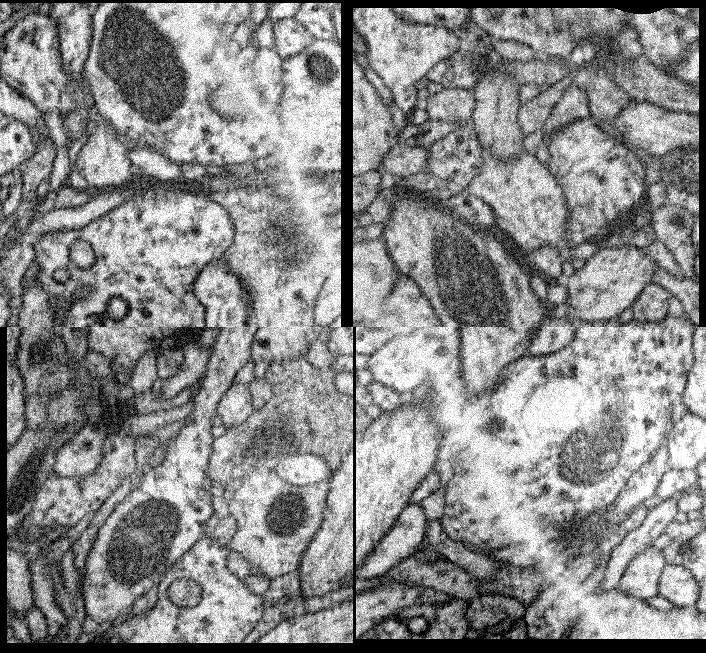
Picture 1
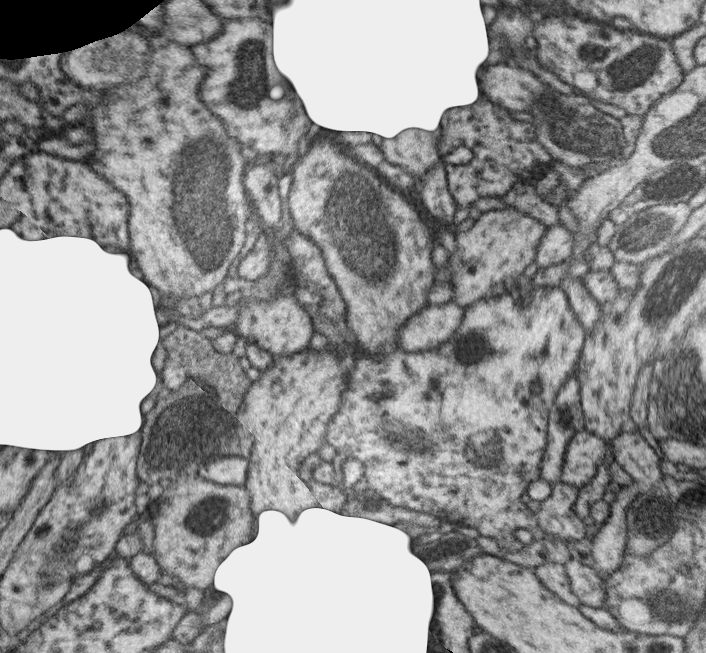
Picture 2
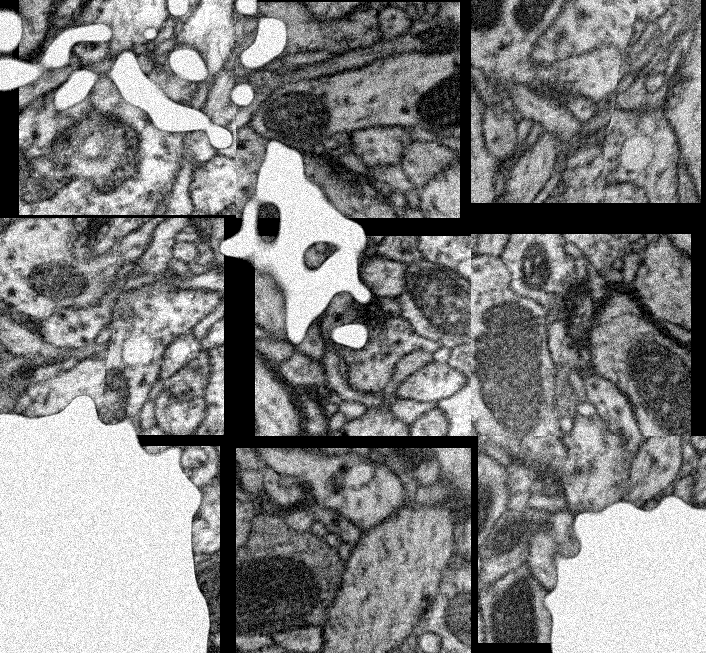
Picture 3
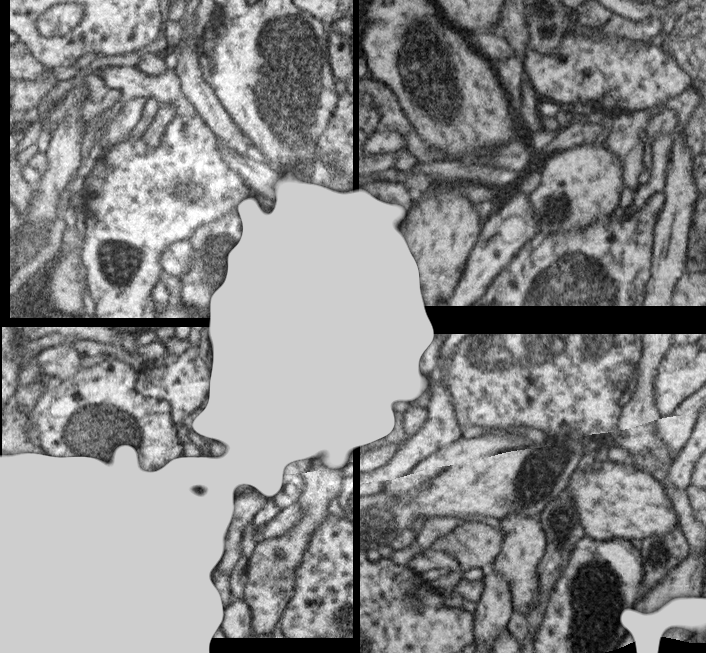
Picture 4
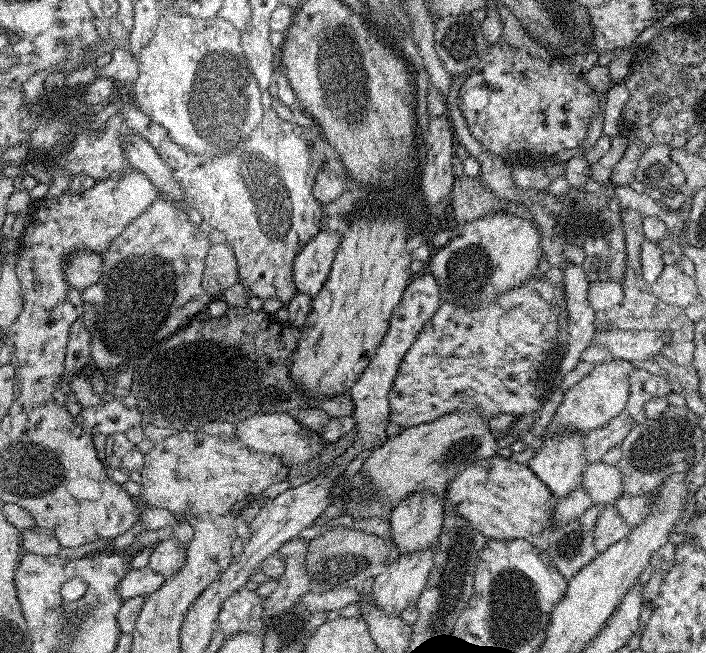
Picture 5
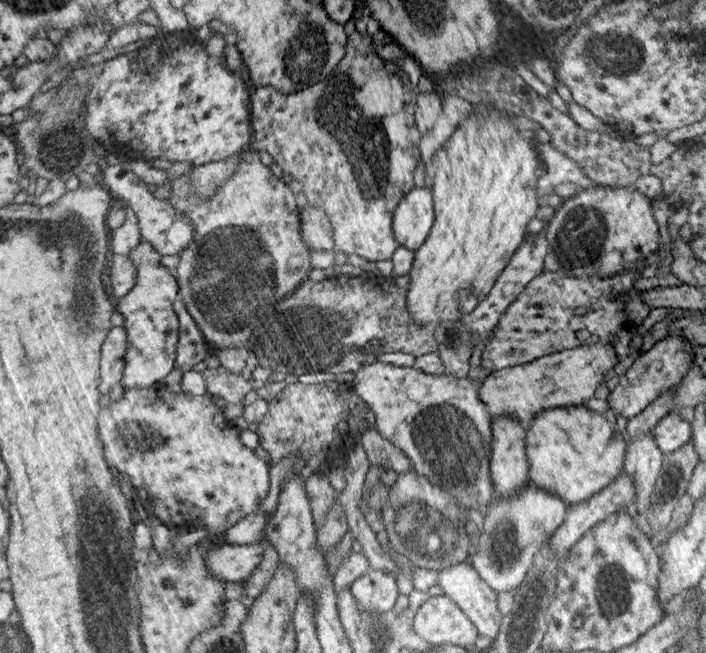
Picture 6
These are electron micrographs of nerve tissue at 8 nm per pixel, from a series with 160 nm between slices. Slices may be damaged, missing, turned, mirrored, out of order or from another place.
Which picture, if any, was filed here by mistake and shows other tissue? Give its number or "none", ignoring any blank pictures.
none

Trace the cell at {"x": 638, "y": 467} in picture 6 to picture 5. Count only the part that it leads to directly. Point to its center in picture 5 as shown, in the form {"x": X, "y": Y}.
{"x": 561, "y": 465}

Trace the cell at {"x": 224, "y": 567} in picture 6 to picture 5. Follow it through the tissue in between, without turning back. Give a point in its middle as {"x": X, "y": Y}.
{"x": 138, "y": 583}

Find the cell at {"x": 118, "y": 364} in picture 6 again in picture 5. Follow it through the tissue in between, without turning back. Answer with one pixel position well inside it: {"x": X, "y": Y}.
{"x": 1, "y": 398}

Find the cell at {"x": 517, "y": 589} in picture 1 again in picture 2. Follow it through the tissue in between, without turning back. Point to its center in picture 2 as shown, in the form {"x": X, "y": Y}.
{"x": 328, "y": 501}

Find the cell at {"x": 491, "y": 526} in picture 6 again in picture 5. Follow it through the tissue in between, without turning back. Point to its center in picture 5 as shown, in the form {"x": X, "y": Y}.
{"x": 400, "y": 585}

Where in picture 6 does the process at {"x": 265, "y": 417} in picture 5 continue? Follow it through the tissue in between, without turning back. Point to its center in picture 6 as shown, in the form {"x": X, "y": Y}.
{"x": 441, "y": 420}

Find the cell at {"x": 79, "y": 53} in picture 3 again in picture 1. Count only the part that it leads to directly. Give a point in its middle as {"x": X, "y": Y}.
{"x": 607, "y": 286}

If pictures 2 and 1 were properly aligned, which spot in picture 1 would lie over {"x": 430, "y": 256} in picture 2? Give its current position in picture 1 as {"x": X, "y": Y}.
{"x": 537, "y": 294}

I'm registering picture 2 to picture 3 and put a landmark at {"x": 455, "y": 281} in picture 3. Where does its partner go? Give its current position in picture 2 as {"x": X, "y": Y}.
{"x": 576, "y": 94}

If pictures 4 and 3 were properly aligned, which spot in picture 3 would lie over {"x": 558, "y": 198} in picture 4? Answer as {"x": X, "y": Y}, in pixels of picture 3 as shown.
{"x": 95, "y": 51}

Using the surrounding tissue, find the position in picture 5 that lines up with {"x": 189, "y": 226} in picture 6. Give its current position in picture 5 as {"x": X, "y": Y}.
{"x": 93, "y": 252}

